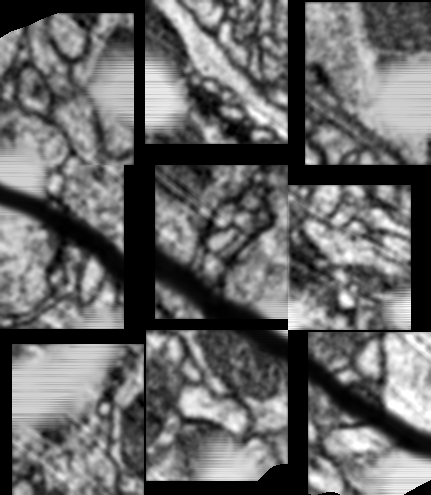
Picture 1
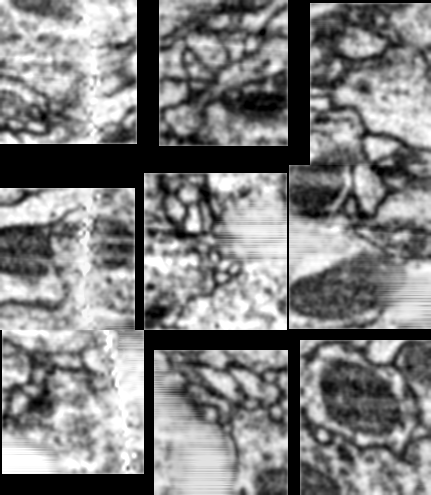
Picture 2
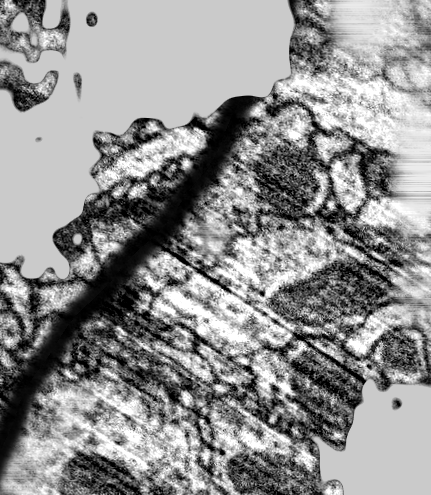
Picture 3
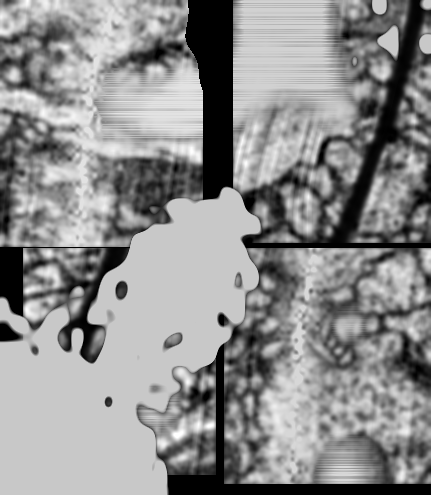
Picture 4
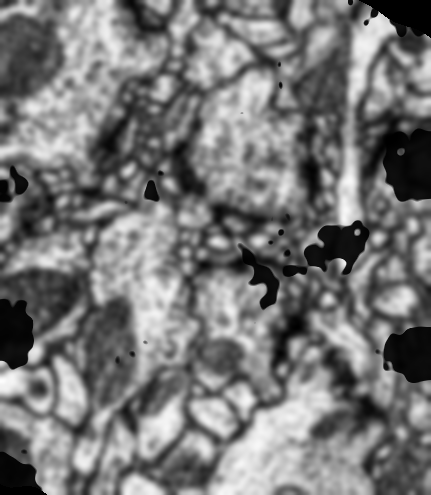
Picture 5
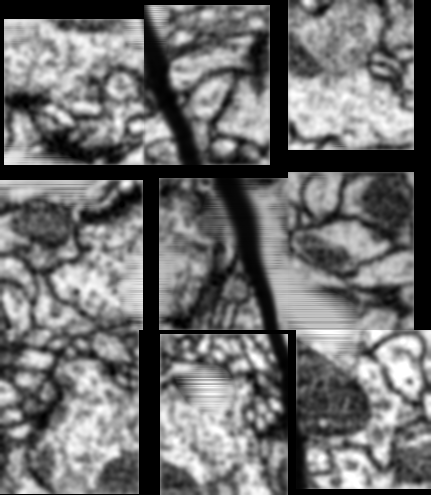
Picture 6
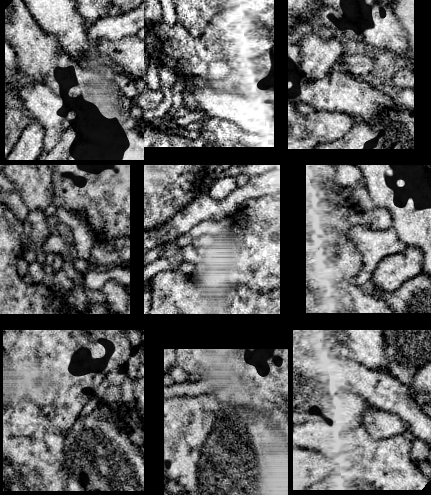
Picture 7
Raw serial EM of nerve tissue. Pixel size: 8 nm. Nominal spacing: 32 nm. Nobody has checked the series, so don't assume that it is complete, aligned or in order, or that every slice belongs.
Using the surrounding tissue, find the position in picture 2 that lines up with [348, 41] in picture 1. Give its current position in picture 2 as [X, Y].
[67, 41]

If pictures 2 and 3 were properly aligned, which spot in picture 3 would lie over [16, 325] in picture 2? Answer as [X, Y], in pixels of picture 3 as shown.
[53, 306]

